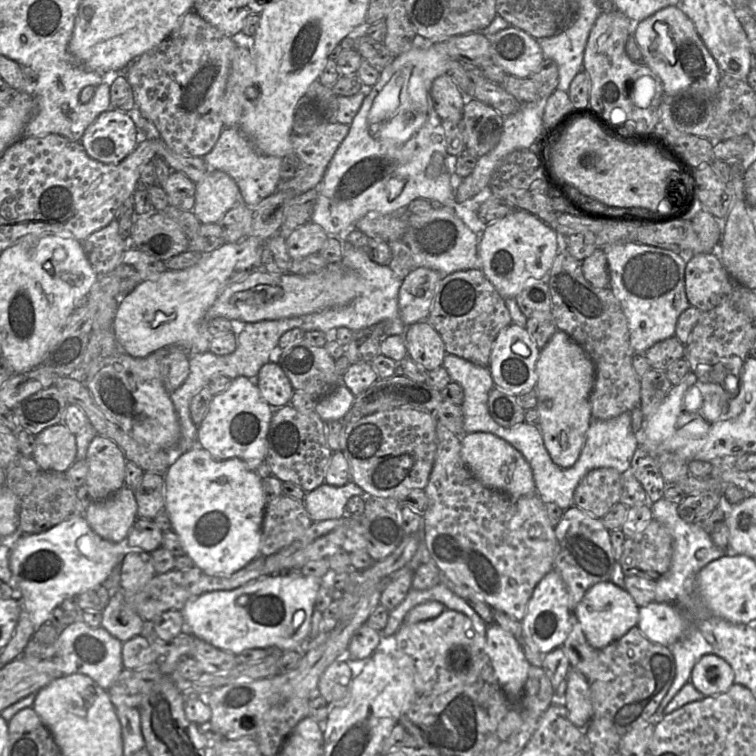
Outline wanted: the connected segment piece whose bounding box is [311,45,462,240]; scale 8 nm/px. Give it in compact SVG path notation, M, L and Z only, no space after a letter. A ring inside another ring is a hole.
M434 45L428 48L412 47L410 50L396 56L387 66L381 71L376 84L372 88L366 88L368 94L366 95L363 103L354 117L352 123L349 125L349 132L344 138L338 149L336 150L328 168L319 183L317 189L318 198L314 208L311 222L320 225L324 231L329 235L338 235L339 239L345 240L345 234L352 228L355 228L356 222L364 217L369 212L375 211L381 214L392 214L403 211L407 208L408 204L416 198L424 198L433 203L441 206L452 208L457 203L456 189L460 185L462 178L455 173L455 162L457 156L452 156L447 152L445 134L442 127L442 120L437 114L434 106L434 101L431 97L431 88L433 81L446 73L449 73L451 59L446 53L439 52Z

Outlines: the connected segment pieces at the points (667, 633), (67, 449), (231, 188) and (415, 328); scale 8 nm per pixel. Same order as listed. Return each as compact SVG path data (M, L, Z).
M653 601L639 608L637 627L652 642L669 647L682 637L687 625L684 612L672 603Z
M62 423L35 436L33 459L42 472L65 473L76 461L75 434Z
M210 169L206 176L196 183L194 214L202 224L218 223L227 211L241 201L236 182L225 172Z
M427 321L407 326L404 342L408 356L427 371L443 366L447 353L444 342L439 333Z

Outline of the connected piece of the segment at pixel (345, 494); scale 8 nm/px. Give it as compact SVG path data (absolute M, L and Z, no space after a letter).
M352 481L340 487L323 483L305 494L303 504L313 522L338 519L345 515L346 503L355 495L362 496L363 490Z

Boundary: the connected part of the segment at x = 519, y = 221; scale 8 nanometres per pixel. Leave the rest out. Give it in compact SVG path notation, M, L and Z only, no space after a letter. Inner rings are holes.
M516 208L503 218L487 224L478 245L480 269L503 298L515 298L530 279L546 280L560 251L560 235L534 214Z

